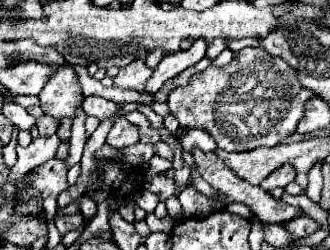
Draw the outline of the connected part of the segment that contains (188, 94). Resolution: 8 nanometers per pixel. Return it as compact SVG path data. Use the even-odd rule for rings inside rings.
M245 47L235 53L229 65L209 67L195 75L187 87L173 89L167 105L181 127L209 129L219 149L249 151L263 145L273 147L281 139L293 135L303 117L303 101L311 95L313 91L301 87L297 73L283 59L267 55L265 49L259 47ZM249 81L257 81L253 89L247 89Z

